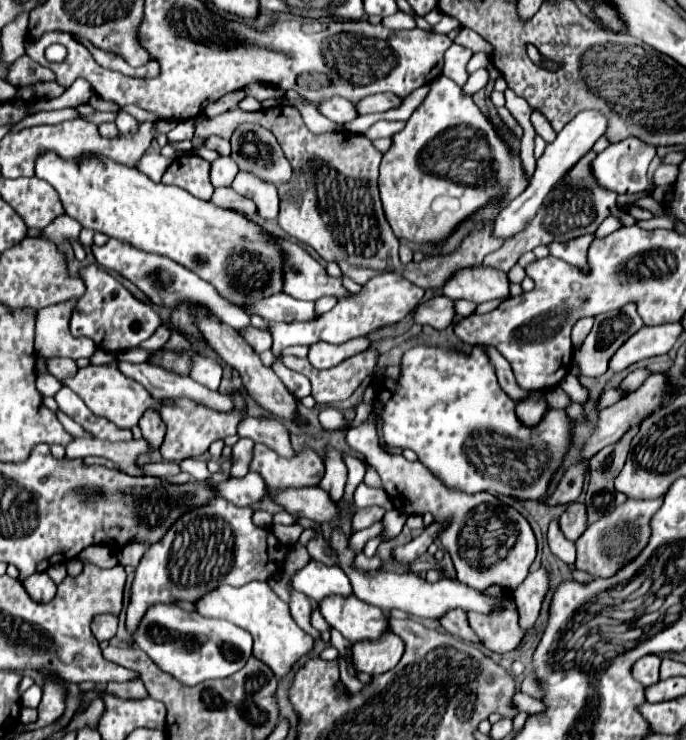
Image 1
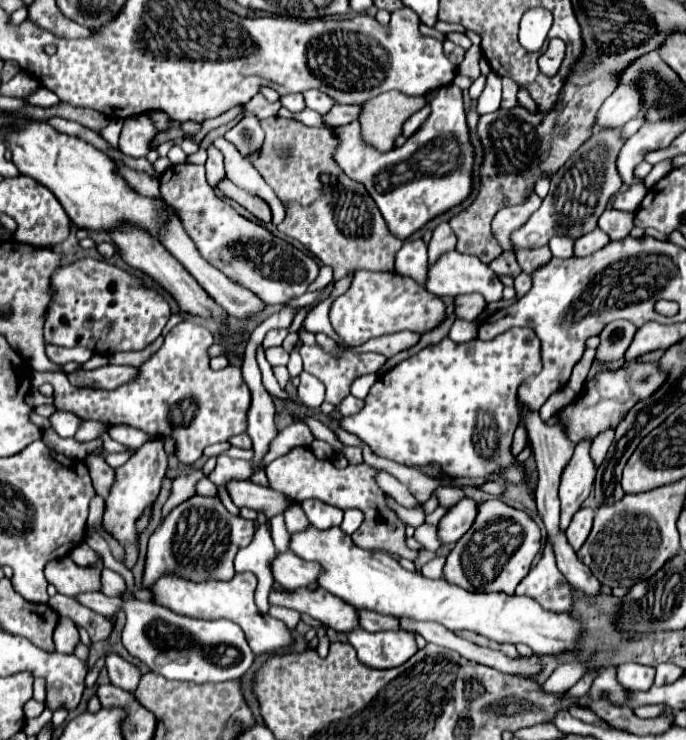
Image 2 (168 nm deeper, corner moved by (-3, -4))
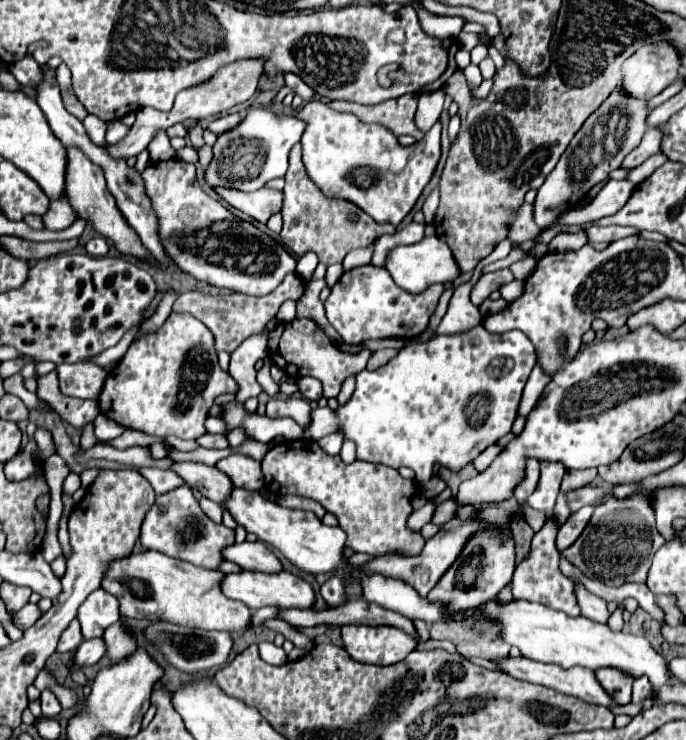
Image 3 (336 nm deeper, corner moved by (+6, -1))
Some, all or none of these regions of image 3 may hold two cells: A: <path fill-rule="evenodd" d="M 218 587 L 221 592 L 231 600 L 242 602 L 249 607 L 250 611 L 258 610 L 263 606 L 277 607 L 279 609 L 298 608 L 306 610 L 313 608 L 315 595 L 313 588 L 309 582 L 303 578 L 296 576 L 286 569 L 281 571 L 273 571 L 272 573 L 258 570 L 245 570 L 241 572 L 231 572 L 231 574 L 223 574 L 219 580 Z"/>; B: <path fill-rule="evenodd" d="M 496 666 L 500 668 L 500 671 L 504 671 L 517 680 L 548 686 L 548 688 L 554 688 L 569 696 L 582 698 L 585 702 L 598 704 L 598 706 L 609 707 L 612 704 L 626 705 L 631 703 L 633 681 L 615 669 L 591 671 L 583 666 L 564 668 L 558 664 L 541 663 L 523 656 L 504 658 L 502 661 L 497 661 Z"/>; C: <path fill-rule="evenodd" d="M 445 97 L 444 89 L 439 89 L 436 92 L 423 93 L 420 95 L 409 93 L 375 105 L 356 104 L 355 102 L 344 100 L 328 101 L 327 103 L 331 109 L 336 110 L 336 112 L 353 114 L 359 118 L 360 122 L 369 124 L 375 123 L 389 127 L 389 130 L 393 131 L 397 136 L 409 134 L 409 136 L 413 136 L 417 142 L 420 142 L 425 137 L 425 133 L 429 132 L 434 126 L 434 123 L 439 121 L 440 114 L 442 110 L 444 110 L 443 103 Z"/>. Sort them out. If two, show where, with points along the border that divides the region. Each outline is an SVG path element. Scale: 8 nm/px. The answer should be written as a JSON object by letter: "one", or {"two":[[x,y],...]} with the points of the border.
{"A":"one","B":{"two":[[594,671],[594,677],[614,703]]},"C":{"two":[[418,95],[414,118],[415,124],[424,133]]}}

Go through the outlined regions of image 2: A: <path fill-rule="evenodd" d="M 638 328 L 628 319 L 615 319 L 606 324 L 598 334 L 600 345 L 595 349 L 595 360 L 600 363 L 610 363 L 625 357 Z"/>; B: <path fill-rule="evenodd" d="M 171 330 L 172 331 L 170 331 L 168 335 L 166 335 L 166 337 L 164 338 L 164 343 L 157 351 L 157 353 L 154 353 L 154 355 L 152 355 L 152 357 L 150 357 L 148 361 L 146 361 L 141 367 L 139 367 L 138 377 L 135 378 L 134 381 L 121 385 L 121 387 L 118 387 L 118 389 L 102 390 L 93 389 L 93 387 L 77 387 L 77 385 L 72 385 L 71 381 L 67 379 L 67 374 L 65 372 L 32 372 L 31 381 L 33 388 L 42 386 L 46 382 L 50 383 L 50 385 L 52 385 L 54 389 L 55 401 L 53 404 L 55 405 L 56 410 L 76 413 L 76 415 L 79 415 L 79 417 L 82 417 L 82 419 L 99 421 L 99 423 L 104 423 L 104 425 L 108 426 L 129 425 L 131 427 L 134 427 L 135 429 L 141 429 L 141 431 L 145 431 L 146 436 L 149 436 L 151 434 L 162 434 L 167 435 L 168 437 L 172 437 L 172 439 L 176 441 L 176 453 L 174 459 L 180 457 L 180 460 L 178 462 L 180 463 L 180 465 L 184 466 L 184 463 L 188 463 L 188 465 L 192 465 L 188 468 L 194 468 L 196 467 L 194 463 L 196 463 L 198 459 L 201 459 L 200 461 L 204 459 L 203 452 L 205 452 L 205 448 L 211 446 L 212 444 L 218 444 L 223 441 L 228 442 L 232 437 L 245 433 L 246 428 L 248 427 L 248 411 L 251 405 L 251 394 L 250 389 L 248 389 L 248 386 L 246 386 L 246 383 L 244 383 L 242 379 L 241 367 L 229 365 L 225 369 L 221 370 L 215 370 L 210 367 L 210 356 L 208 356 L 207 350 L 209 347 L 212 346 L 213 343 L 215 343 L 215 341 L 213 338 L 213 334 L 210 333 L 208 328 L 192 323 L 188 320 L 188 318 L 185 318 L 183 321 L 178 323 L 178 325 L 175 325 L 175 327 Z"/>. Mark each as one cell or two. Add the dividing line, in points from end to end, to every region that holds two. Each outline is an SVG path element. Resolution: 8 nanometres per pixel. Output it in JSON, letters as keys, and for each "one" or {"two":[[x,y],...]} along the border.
{"A":"one","B":"one"}

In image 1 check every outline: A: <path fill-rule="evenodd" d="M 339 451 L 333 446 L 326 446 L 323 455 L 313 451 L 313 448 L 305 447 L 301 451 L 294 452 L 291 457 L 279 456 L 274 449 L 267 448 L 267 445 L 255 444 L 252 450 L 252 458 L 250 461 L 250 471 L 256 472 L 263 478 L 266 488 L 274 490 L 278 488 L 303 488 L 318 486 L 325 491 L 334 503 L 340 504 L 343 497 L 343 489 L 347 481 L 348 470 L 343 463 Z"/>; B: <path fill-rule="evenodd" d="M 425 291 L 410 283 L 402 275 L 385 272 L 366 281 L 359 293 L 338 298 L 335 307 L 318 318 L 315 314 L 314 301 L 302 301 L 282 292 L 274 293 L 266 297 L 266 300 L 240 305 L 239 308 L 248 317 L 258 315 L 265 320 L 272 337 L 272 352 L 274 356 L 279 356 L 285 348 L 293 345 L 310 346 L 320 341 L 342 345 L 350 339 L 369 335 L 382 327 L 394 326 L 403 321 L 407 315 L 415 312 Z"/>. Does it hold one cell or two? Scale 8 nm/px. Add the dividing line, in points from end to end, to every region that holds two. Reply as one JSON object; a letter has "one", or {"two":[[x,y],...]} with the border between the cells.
{"A":{"two":[[322,455],[325,471],[318,485]]},"B":{"two":[[316,318],[290,322],[265,321]]}}

